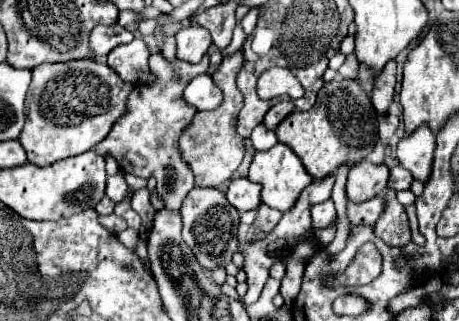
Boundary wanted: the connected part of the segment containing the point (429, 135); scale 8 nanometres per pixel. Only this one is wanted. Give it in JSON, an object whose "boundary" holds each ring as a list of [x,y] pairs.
{"boundary":[[[421,126],[417,132],[405,136],[397,144],[397,158],[403,168],[407,168],[415,180],[427,182],[433,168],[433,152],[435,152],[435,136],[429,128]]]}

